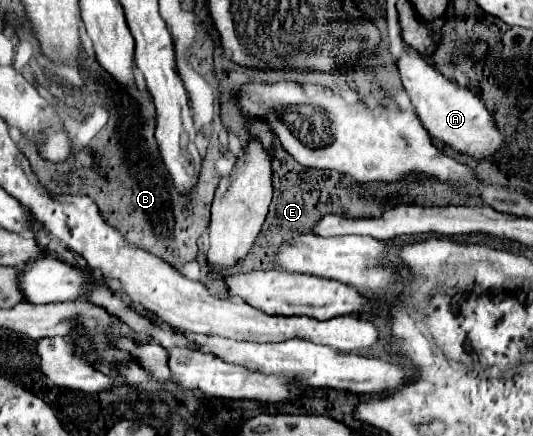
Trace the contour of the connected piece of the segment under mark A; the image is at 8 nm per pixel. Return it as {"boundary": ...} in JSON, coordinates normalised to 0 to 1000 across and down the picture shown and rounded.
{"boundary":[[[773,110],[754,115],[754,124],[743,138],[743,151],[747,151],[754,197],[765,211],[792,289],[803,298],[811,317],[822,317],[833,330],[848,335],[852,344],[867,353],[882,353],[889,362],[912,362],[938,349],[942,312],[919,257],[912,252],[908,234],[893,216],[833,179]]]}

